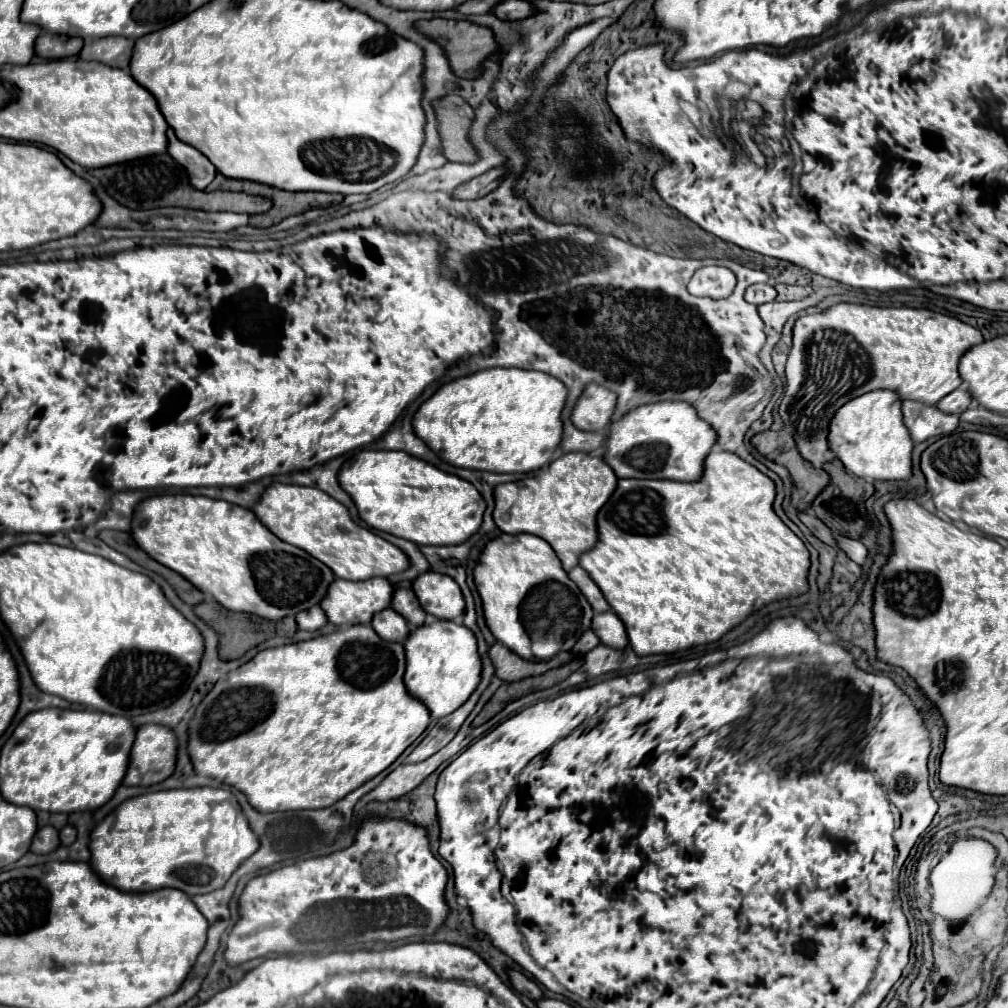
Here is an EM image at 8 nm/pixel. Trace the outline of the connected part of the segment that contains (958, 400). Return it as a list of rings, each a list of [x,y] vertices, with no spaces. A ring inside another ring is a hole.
[[[957,388],[957,390],[953,390],[951,394],[947,394],[947,396],[937,404],[937,408],[939,408],[941,412],[959,416],[959,414],[963,414],[963,412],[967,410],[969,402],[971,402],[971,394],[969,394],[965,388]]]

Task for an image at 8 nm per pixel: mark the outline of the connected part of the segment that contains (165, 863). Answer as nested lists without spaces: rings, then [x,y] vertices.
[[[181,788],[159,790],[127,798],[113,812],[109,812],[89,836],[89,864],[105,882],[123,892],[149,892],[159,888],[177,888],[189,896],[207,894],[221,888],[239,864],[257,850],[257,836],[249,830],[237,798],[221,788]]]

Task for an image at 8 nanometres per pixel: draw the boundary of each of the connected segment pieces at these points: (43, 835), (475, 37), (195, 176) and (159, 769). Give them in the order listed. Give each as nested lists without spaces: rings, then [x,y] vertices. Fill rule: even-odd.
[[[41,826],[31,842],[31,852],[35,854],[49,854],[59,846],[59,834],[53,826]]]
[[[433,18],[433,20],[417,20],[415,22],[415,30],[425,34],[427,38],[431,38],[433,42],[437,42],[443,52],[449,58],[449,66],[451,70],[459,76],[459,78],[475,78],[477,74],[481,74],[481,62],[487,56],[495,56],[497,54],[497,42],[491,34],[489,28],[485,26],[477,26],[465,20],[445,20],[445,18]]]
[[[171,128],[167,130],[167,152],[177,164],[181,164],[185,168],[193,188],[205,190],[213,182],[213,178],[217,174],[215,166],[199,150],[181,142]]]
[[[159,724],[137,726],[133,750],[129,754],[129,770],[123,778],[125,786],[151,786],[175,770],[177,740],[175,734]]]

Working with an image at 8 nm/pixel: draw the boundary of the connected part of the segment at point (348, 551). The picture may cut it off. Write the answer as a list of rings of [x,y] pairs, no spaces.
[[[273,482],[271,486],[265,488],[265,492],[251,510],[261,520],[261,524],[265,524],[277,538],[283,538],[283,542],[305,550],[307,554],[329,566],[335,578],[343,580],[371,578],[359,574],[389,576],[409,566],[407,556],[399,548],[375,536],[367,528],[357,526],[343,504],[339,504],[329,494],[317,488]]]

